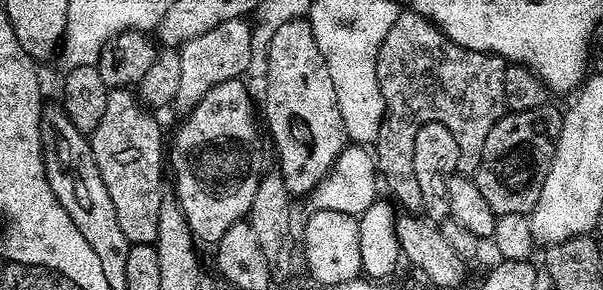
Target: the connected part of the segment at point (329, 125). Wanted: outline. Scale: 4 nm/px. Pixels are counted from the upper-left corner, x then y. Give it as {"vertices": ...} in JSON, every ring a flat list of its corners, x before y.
{"vertices":[[300,18,292,19,290,22,277,26,273,38,269,42,269,70,267,71,267,87,262,89,261,96,263,96,263,108,261,104,261,116,267,119,267,128,271,131,271,140,275,143,275,152,279,155,279,165,277,171,282,176,288,192,298,194,310,194,319,187,319,183,327,177,331,167,335,164,336,158,342,154,345,147,345,133,343,131,343,122,345,114,337,106,337,90,333,90,333,78,329,78,329,66,325,66,325,58,321,54,321,50,317,46,317,38,313,38,313,30,310,23,306,19]]}

